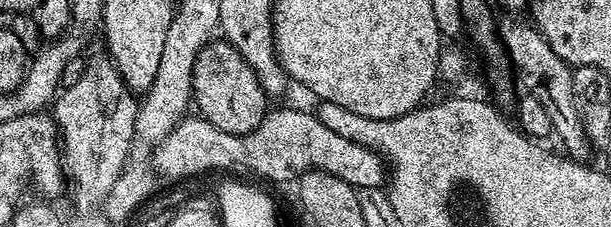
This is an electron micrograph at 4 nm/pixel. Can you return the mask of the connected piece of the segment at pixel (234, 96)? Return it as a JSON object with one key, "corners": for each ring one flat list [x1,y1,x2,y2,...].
{"corners":[[224,39,210,40,199,50,193,67,192,100,200,116,228,133,250,133,267,111,267,94,256,72]]}

